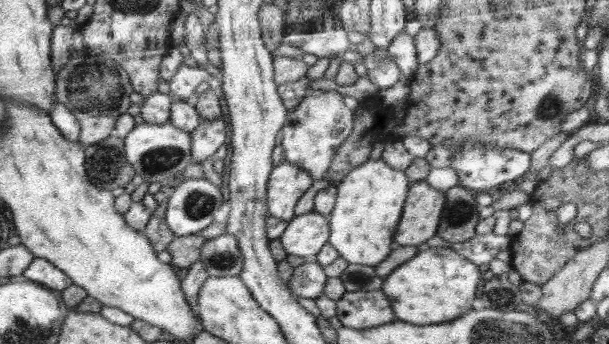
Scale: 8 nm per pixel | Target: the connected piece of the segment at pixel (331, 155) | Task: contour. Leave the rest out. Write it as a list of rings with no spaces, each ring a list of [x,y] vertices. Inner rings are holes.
[[[308,90],[300,104],[290,113],[286,129],[283,130],[281,147],[286,162],[307,170],[314,180],[323,179],[329,172],[337,156],[339,146],[343,145],[351,134],[353,127],[353,114],[347,112],[338,92],[323,92]]]

